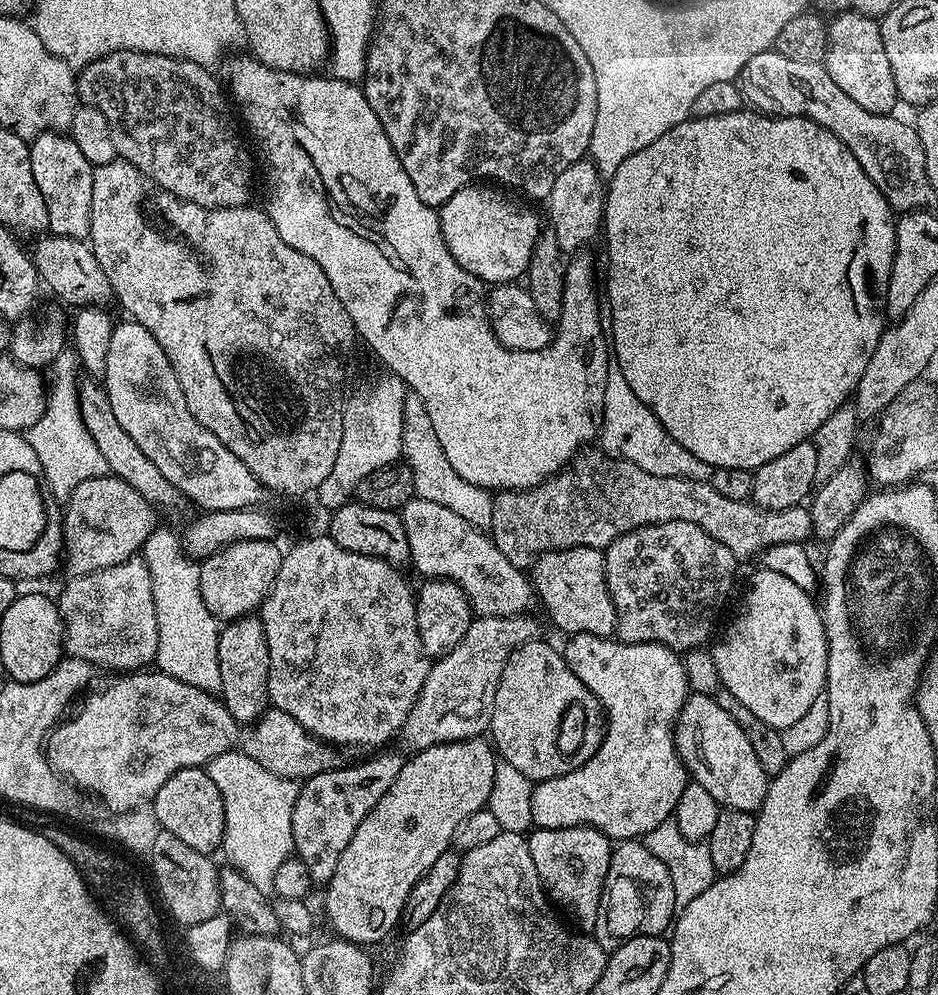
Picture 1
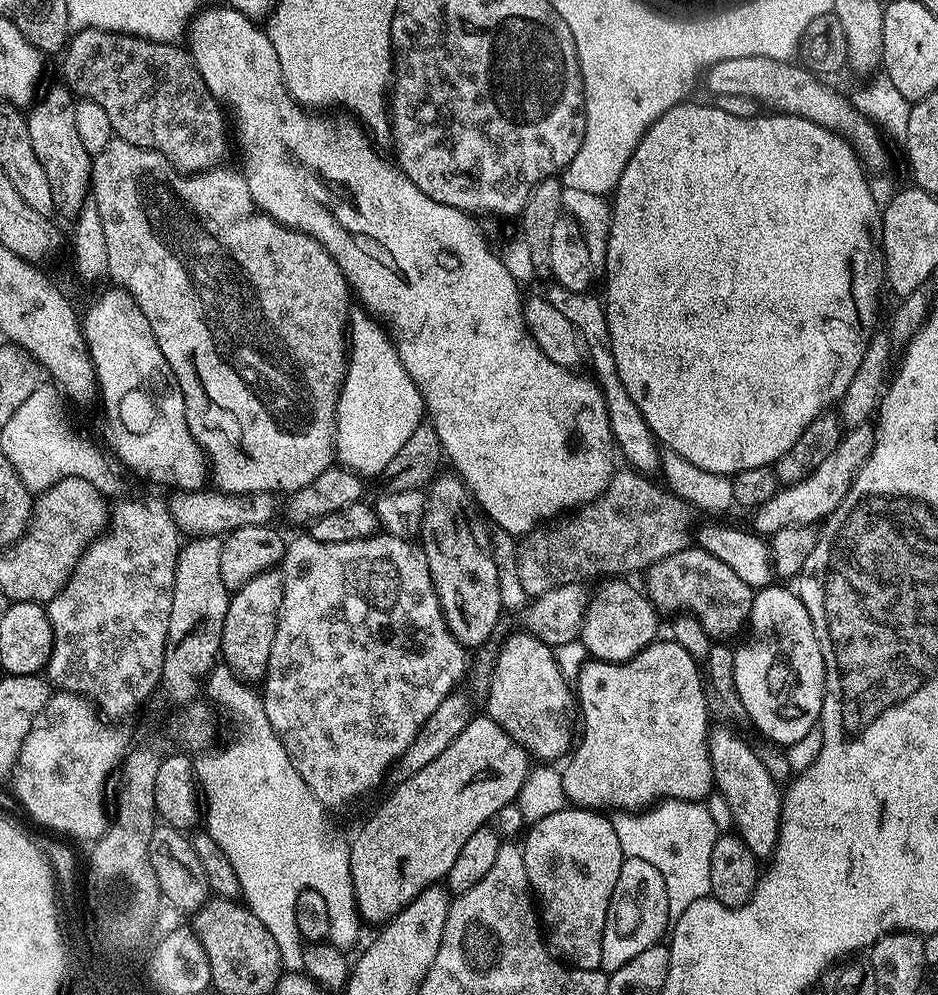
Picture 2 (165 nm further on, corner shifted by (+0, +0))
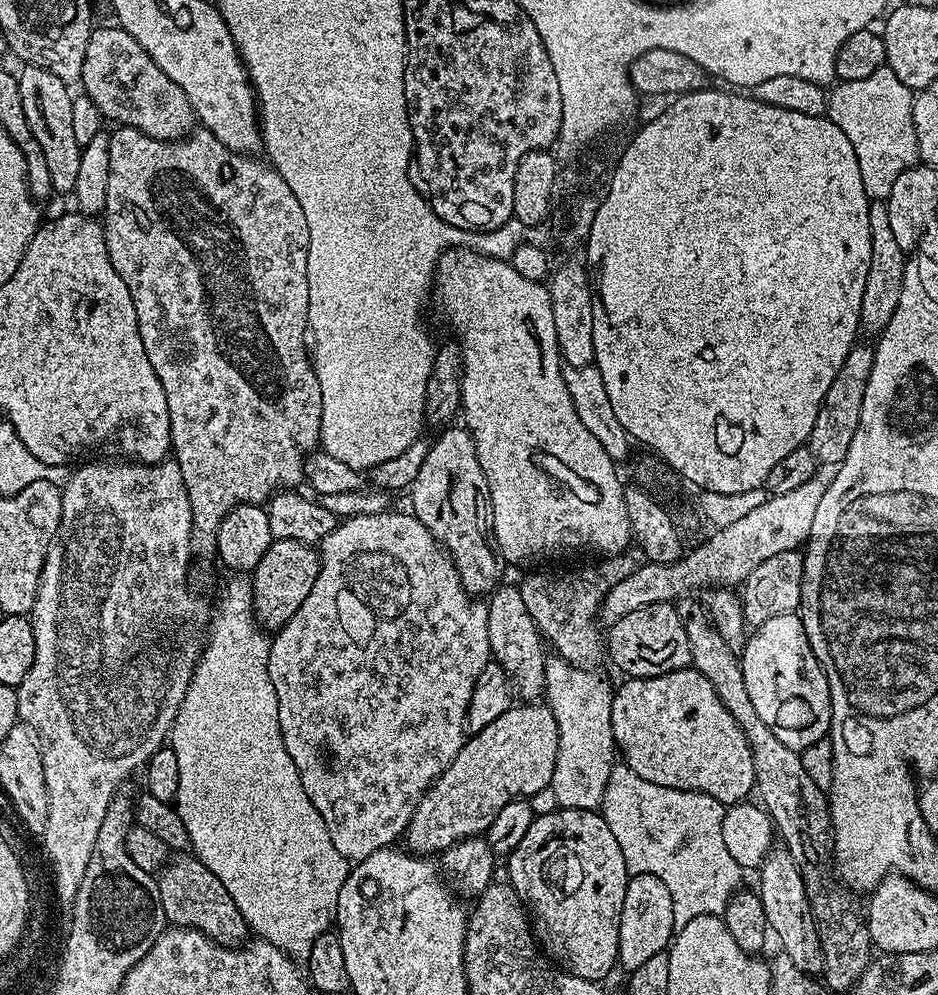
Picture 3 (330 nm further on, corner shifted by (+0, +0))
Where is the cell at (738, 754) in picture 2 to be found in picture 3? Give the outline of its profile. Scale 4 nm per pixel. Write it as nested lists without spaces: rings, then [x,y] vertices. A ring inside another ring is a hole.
[[[773,846],[764,855],[758,875],[758,895],[762,910],[766,910],[766,922],[771,935],[780,943],[779,951],[788,956],[790,962],[798,966],[798,970],[819,977],[822,973],[822,942],[818,942],[812,904],[806,898],[806,886],[802,882],[802,874],[798,874],[798,866],[794,866],[794,858],[790,858],[790,850],[783,846]]]

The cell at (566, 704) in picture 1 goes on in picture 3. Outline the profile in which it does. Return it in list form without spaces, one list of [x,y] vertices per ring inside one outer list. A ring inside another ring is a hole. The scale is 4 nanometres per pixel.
[[[504,582],[493,588],[486,603],[486,630],[490,634],[491,659],[502,666],[502,670],[508,675],[513,693],[521,701],[535,701],[544,690],[546,641],[541,636],[534,618],[530,618],[530,610],[526,610],[520,589],[515,583]]]

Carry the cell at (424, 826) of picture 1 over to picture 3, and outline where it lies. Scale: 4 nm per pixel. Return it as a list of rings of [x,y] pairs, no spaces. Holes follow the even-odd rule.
[[[544,702],[517,703],[508,708],[506,714],[494,718],[486,730],[471,733],[451,766],[425,790],[424,797],[418,802],[406,831],[407,847],[416,854],[439,854],[454,846],[454,842],[487,833],[502,806],[511,800],[530,797],[551,785],[559,737],[558,722],[554,722],[554,714]]]

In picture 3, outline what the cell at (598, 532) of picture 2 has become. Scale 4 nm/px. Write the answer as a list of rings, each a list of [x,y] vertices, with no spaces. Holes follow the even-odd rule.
[[[612,554],[600,564],[600,572],[592,572],[583,580],[580,576],[559,576],[556,572],[532,572],[524,581],[519,581],[518,587],[522,594],[522,599],[526,605],[526,610],[530,610],[530,618],[538,626],[541,636],[550,645],[551,651],[560,656],[573,668],[583,668],[592,670],[596,664],[606,656],[606,640],[602,635],[601,625],[598,623],[597,616],[600,610],[600,602],[604,598],[605,591],[617,584],[626,574],[630,574],[638,566],[638,560],[629,554]]]

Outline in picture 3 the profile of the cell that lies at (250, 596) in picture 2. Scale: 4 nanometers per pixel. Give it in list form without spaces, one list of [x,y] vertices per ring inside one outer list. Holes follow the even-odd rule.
[[[273,540],[266,554],[262,554],[262,562],[258,562],[250,574],[252,610],[257,624],[265,630],[280,629],[292,617],[294,610],[306,602],[319,569],[320,554],[313,545],[293,540]]]

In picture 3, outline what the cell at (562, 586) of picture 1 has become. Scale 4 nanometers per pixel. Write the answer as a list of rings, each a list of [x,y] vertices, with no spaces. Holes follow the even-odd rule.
[[[671,603],[642,606],[642,610],[633,610],[631,614],[618,618],[618,622],[610,625],[606,632],[606,656],[628,678],[661,676],[670,671],[669,665],[672,668],[686,668],[692,663],[686,630]]]

